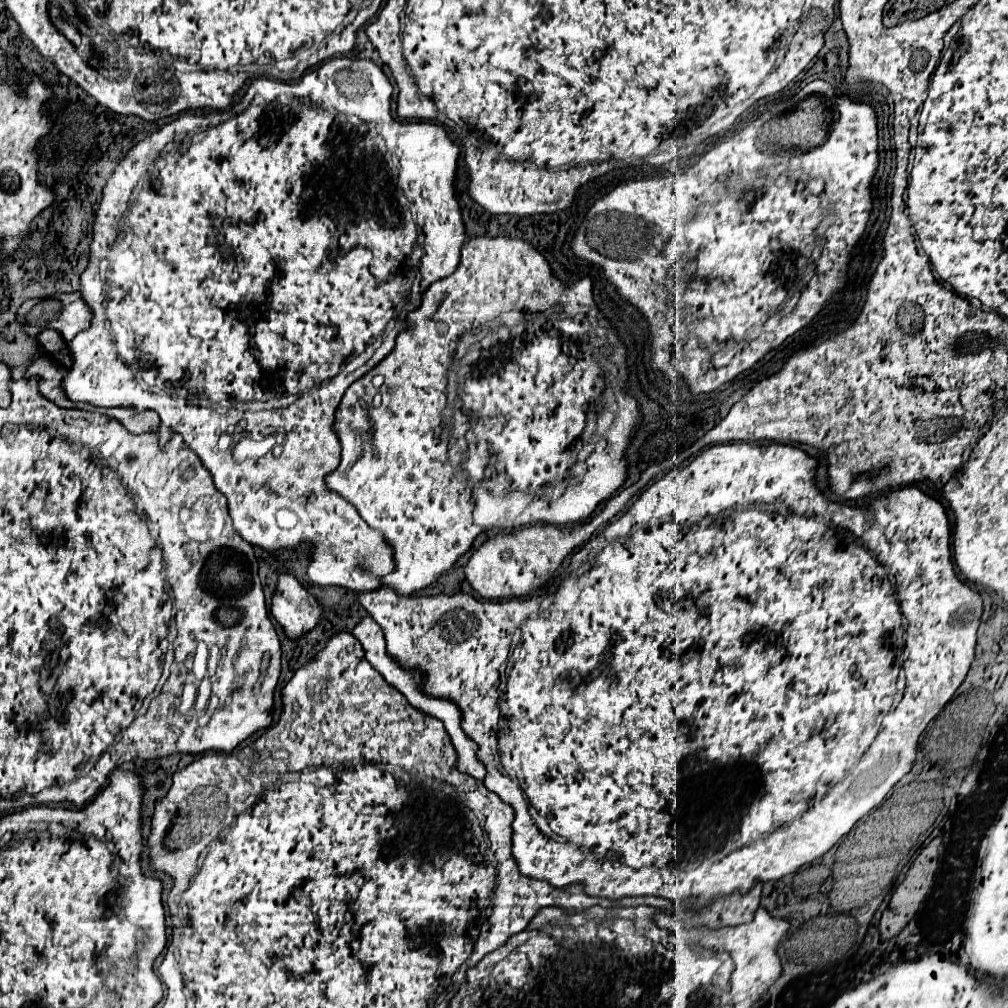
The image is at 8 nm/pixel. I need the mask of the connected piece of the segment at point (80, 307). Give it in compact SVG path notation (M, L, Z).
M80 292L56 294L56 298L62 302L62 314L60 314L60 318L50 322L50 328L58 330L62 334L62 338L70 342L76 334L90 328L94 314L92 314L90 306L82 300Z

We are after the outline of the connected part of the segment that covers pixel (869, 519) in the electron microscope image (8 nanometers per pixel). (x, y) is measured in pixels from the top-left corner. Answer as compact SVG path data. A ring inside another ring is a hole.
M732 442L732 444L714 444L714 446L706 448L706 450L702 450L688 466L674 467L666 476L662 476L662 478L656 480L652 486L648 486L648 488L636 498L636 502L628 508L628 512L624 512L624 514L622 514L616 522L612 522L604 532L600 532L598 536L594 536L594 546L592 546L592 548L590 548L590 540L588 540L588 542L582 546L582 550L572 556L572 562L570 562L570 566L568 566L568 570L566 570L568 574L564 576L560 588L554 592L552 604L550 604L544 612L540 612L538 618L530 618L532 612L536 610L536 602L534 602L534 600L482 600L482 598L474 598L472 594L462 592L455 594L455 596L438 594L438 596L408 596L408 598L404 598L404 596L398 596L398 594L396 594L392 588L388 588L388 586L380 586L380 588L370 590L370 592L354 592L358 604L360 604L360 606L380 624L380 628L384 630L390 656L396 658L398 662L402 662L402 664L408 666L408 668L418 668L418 670L422 670L422 672L426 674L424 690L426 690L428 694L450 698L452 702L456 702L456 704L462 708L462 728L468 732L470 738L474 738L474 742L478 742L478 746L480 746L478 758L488 766L488 774L486 774L486 778L484 778L484 784L486 784L492 792L496 792L506 804L510 804L510 806L514 808L514 812L516 812L516 818L514 818L514 824L512 824L512 828L514 828L512 854L514 854L514 860L516 860L516 864L518 864L518 868L520 868L520 872L522 872L524 876L532 876L532 878L538 878L538 880L546 880L546 882L550 882L550 884L556 886L556 888L568 886L568 884L572 884L572 882L582 882L582 884L586 884L586 892L588 892L588 894L594 894L594 896L608 896L608 898L620 898L620 896L664 896L664 898L674 900L676 906L682 906L680 896L682 896L682 900L688 898L688 896L696 896L696 898L698 898L696 908L702 908L710 898L718 898L718 896L730 894L730 892L734 892L734 890L748 890L748 888L752 888L752 884L754 884L756 880L760 880L760 882L780 880L780 878L786 876L786 874L794 874L800 866L812 864L816 858L824 856L842 836L846 836L862 816L866 816L866 814L872 812L876 806L880 806L880 802L884 800L884 796L888 794L888 790L910 770L910 766L912 766L912 762L914 762L914 758L916 758L918 738L922 736L922 732L924 732L924 728L928 726L928 722L930 722L932 718L936 718L936 716L940 714L940 710L946 706L946 702L954 696L954 692L958 690L958 686L962 684L962 680L964 680L964 676L966 676L966 672L968 672L968 668L970 668L970 662L972 662L972 656L974 656L974 646L976 646L976 632L978 632L978 624L980 624L980 616L982 616L982 598L980 598L980 594L978 594L974 588L970 588L966 582L962 582L962 580L958 578L958 574L954 572L954 564L952 564L952 558L950 558L950 528L948 528L948 518L946 518L946 512L944 512L944 508L942 508L942 504L940 504L938 500L926 496L924 492L920 492L918 488L912 486L912 488L896 490L896 492L892 492L892 494L888 494L888 496L880 496L880 498L872 498L868 501L865 500L856 506L829 501L817 488L815 482L812 482L812 480L814 480L814 468L816 468L816 460L814 460L812 456L808 456L806 452L802 452L802 450L798 450L798 448L792 448L792 446L788 446L788 444L756 446L756 444L748 444L748 442ZM868 530L872 530L872 540L878 540L878 544L876 544L878 560L888 568L888 572L894 572L894 578L896 578L902 614L904 614L906 620L908 620L908 628L906 628L906 648L904 648L904 630L898 628L898 620L900 620L902 614L900 614L900 608L898 608L898 596L896 596L896 592L894 592L894 586L892 586L892 582L890 582L890 578L888 578L888 574L886 574L886 568L882 568L882 564L878 564L878 560L874 560L874 552L870 552L870 550L862 544L862 540L858 540L858 537L865 538ZM518 628L521 628L522 631L522 642L517 645L511 655L508 684L506 684L506 690L504 690L504 686L502 686L502 684L504 684L504 680L502 680L504 676L502 676L502 674L504 674L504 670L506 670L506 666L508 666L512 636L514 636L514 632L516 632ZM900 654L902 654L902 658L904 658L902 670L904 670L904 674L906 674L906 690L904 690L904 694L902 694L898 706L896 706L894 710L888 710L888 708L892 706L892 700L894 700L894 694L896 694L896 678L898 678L898 670L900 670L900 666L896 668L896 664L902 662L902 660L900 660ZM502 692L504 692L502 716L506 718L506 722L502 722L502 724L504 724L504 726L502 726L504 730L502 730L502 738L498 740L498 730L496 730L496 728L498 728L498 722L500 722L500 706L498 706L498 700L500 700ZM746 758L748 758L748 762L754 762L754 766L748 766L748 768L756 768L756 772L744 776L744 770L742 770L742 768L744 768L744 764L746 764ZM736 764L738 764L738 772L740 772L740 774L736 772L734 778L730 778L732 774L728 774L728 772L730 772L730 768L736 770ZM508 776L510 776L510 778L516 778L516 780L522 784L522 788L524 788L524 792L526 792L530 804L532 804L542 816L548 818L550 828L552 828L558 836L562 836L564 840L568 840L568 842L572 842L572 844L564 844L564 842L552 840L552 838L548 838L548 836L544 836L544 834L540 832L540 828L534 824L534 820L532 820L532 816L530 816L530 812L528 812L528 810L530 810L530 804L528 804L528 800L524 800L522 788L518 786L518 782L510 780ZM678 864L691 864L691 866L687 870L678 870Z

